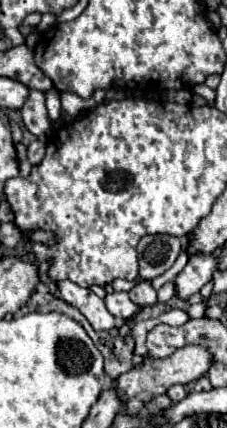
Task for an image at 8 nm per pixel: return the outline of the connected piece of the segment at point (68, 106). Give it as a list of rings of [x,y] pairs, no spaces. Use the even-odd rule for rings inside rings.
[[[98,89],[90,99],[80,99],[78,95],[72,95],[72,93],[62,93],[60,95],[60,99],[62,99],[62,113],[68,115],[68,117],[78,117],[80,113],[94,109],[104,97],[106,97],[104,89]]]

